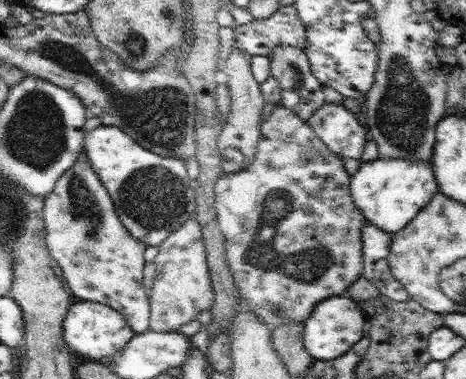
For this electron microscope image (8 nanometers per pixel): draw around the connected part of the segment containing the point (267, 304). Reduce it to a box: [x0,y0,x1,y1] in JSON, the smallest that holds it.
[214,105,366,332]

